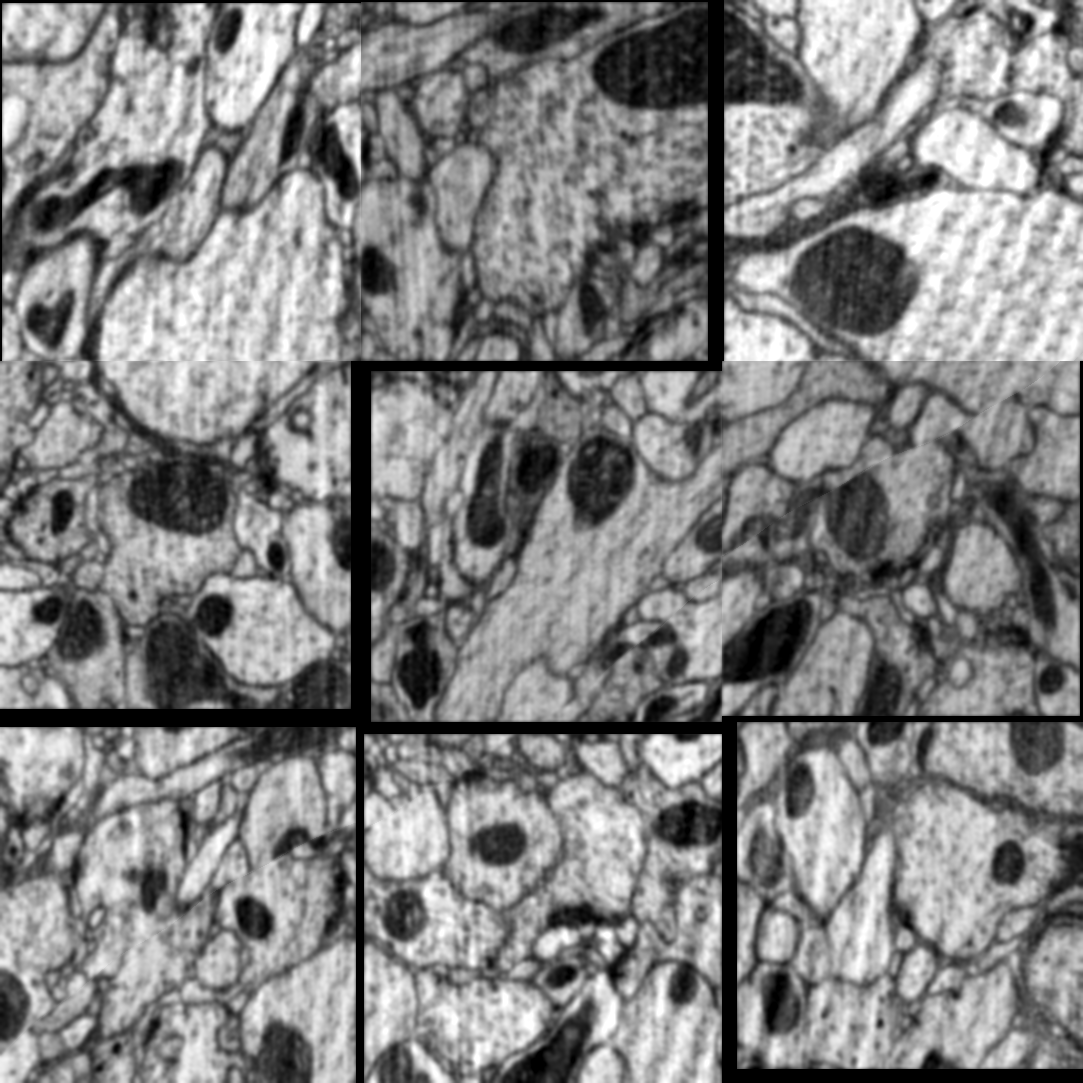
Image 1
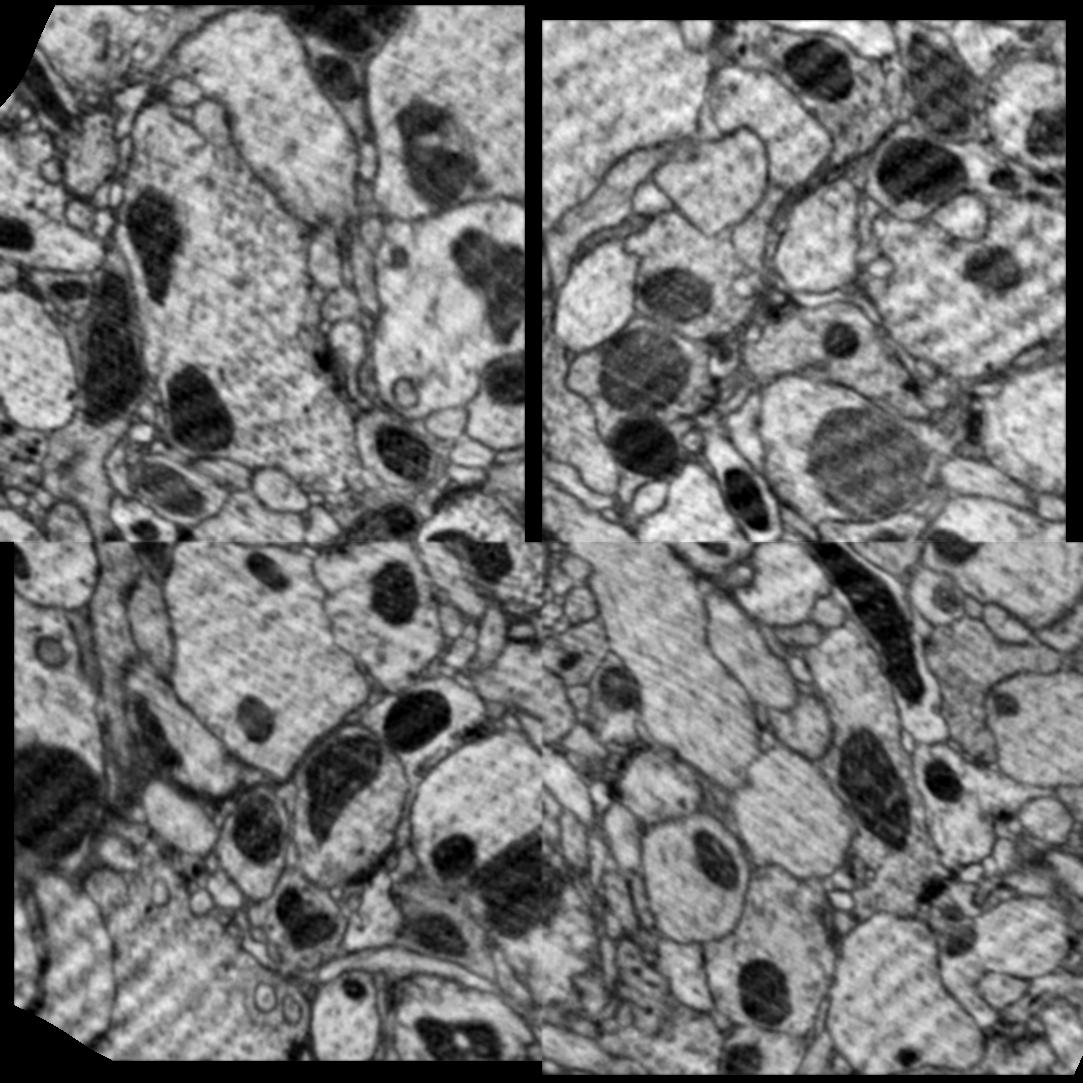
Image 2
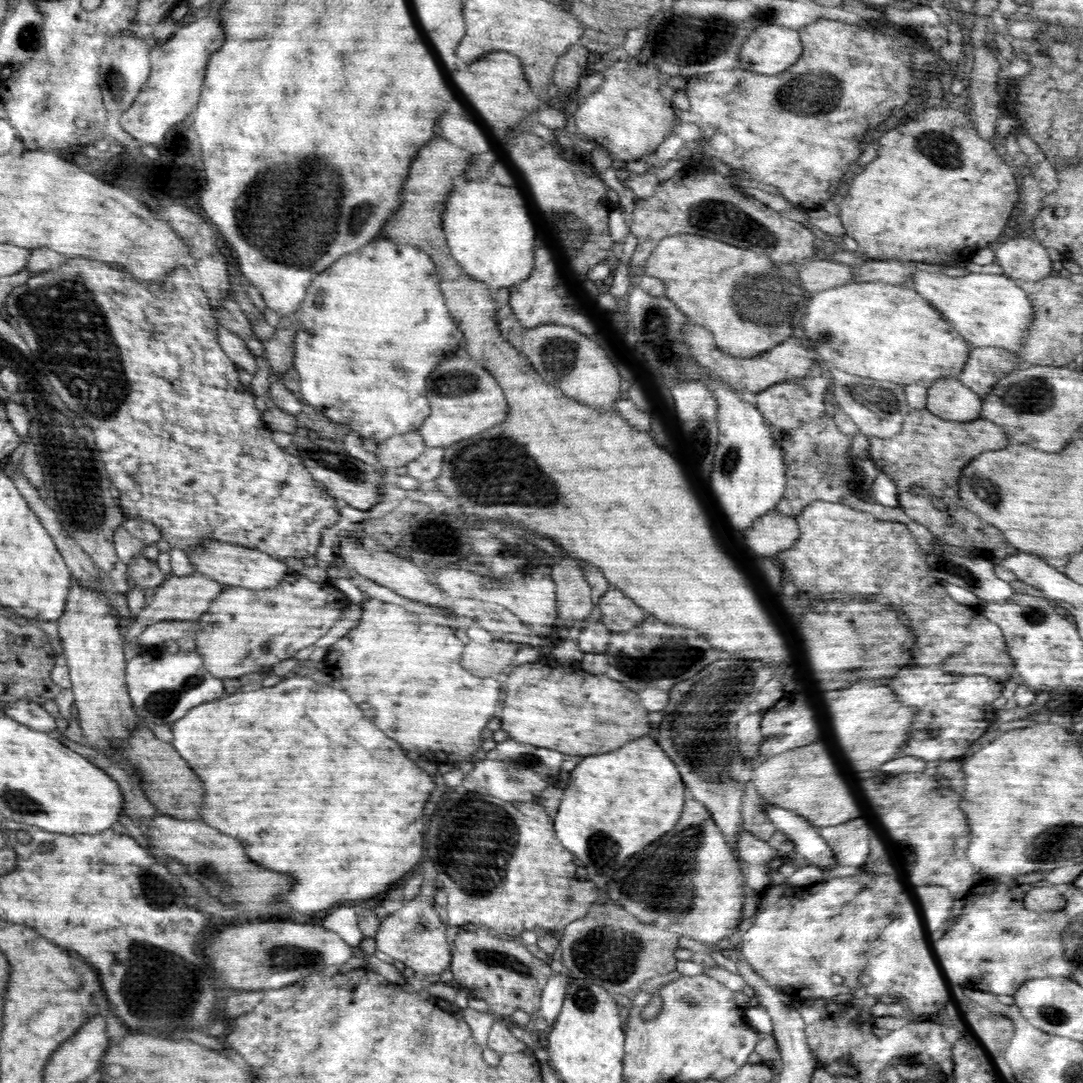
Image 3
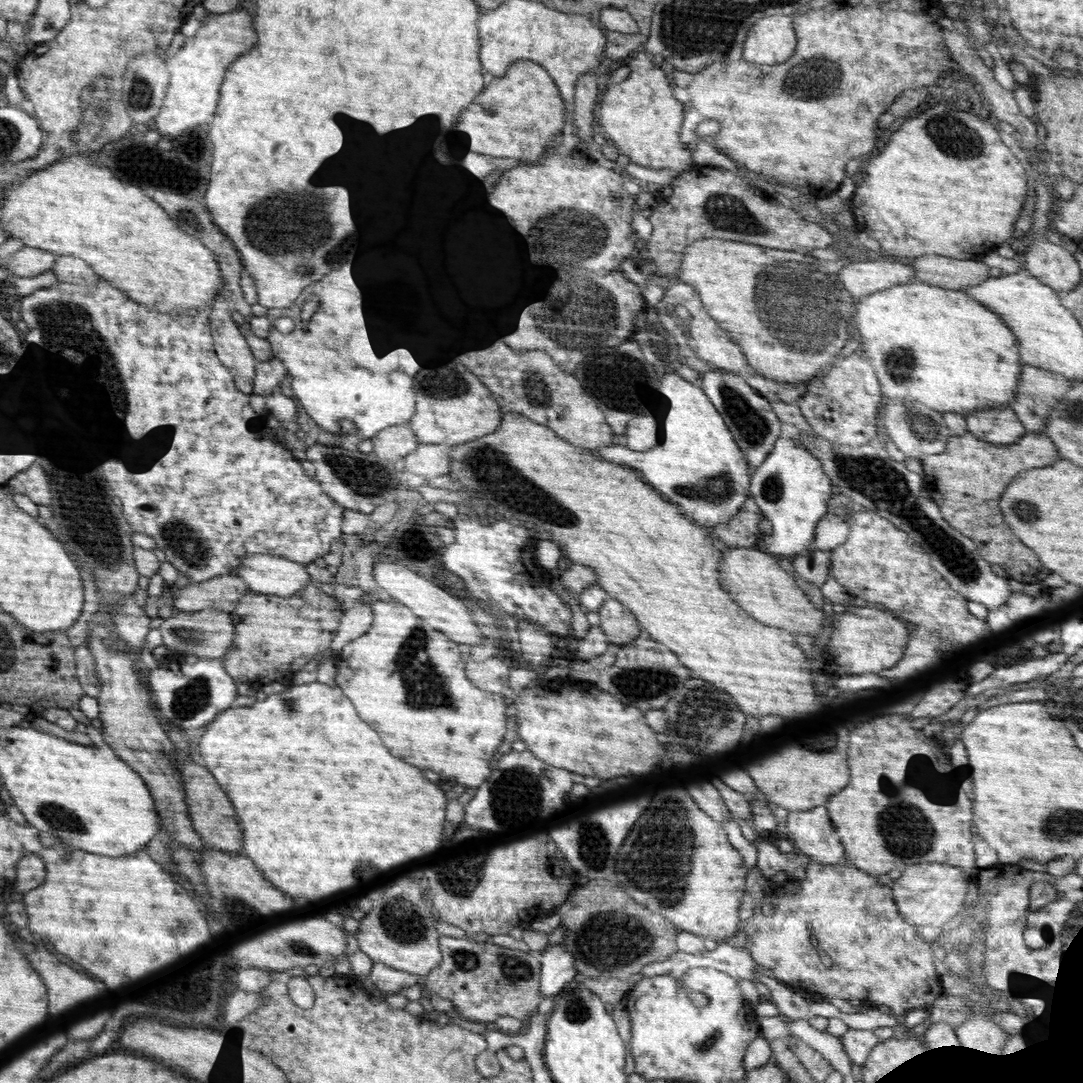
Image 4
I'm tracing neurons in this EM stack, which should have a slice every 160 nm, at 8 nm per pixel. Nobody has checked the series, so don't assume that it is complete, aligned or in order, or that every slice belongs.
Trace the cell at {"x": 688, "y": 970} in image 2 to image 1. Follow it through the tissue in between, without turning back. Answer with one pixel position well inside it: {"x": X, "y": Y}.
{"x": 234, "y": 867}

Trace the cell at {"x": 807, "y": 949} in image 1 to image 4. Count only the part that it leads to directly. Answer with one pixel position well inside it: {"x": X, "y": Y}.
{"x": 1038, "y": 391}

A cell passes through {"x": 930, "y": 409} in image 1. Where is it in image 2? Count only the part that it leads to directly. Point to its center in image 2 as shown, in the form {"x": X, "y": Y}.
{"x": 722, "y": 183}

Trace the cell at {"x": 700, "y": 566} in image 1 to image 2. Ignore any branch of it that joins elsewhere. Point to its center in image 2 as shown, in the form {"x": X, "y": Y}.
{"x": 573, "y": 439}

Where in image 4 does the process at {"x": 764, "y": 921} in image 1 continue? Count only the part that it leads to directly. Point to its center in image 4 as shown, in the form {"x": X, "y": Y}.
{"x": 996, "y": 425}

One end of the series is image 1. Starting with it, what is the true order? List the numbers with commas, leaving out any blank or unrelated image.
1, 3, 4, 2

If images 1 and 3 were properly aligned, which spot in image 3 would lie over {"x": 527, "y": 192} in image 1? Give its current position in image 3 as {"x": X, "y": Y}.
{"x": 216, "y": 487}

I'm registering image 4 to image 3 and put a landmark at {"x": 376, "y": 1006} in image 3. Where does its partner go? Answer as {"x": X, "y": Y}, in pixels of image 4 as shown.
{"x": 352, "y": 1002}

